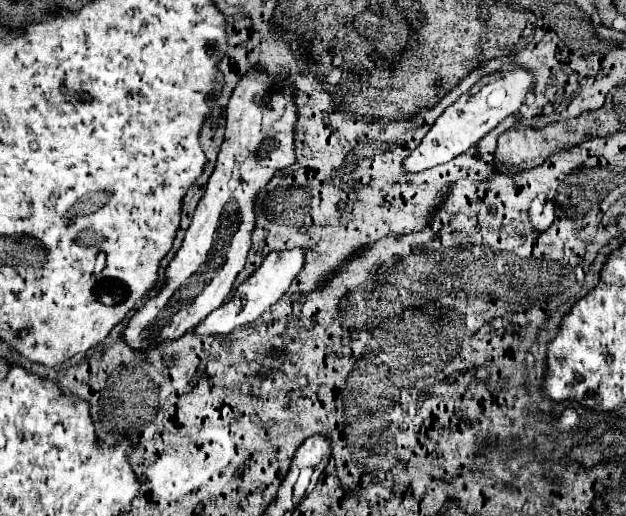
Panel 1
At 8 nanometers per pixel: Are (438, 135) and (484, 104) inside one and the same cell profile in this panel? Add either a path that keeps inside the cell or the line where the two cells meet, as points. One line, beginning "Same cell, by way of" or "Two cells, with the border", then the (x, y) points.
Same cell, by way of (464, 126)

